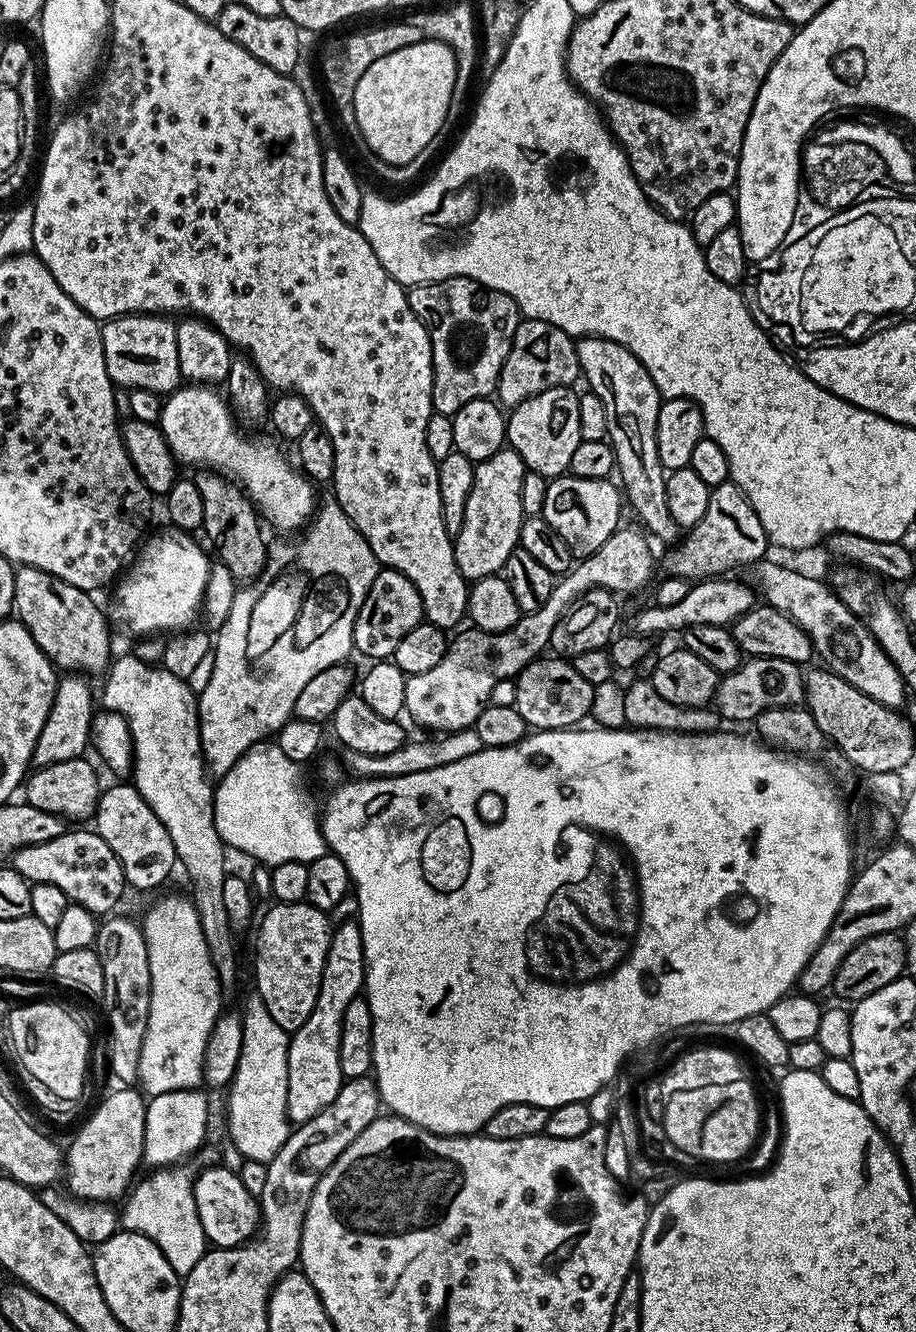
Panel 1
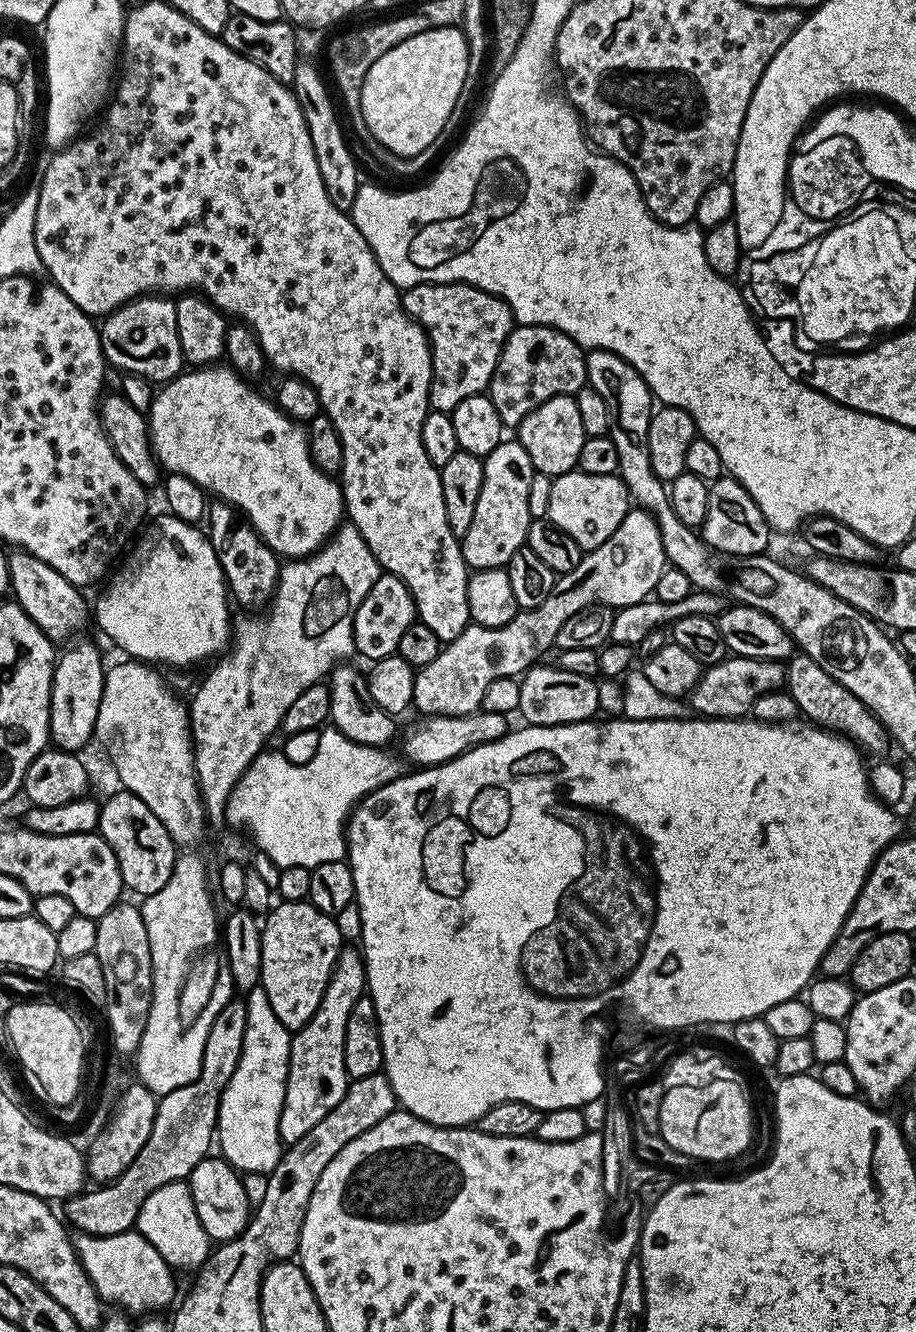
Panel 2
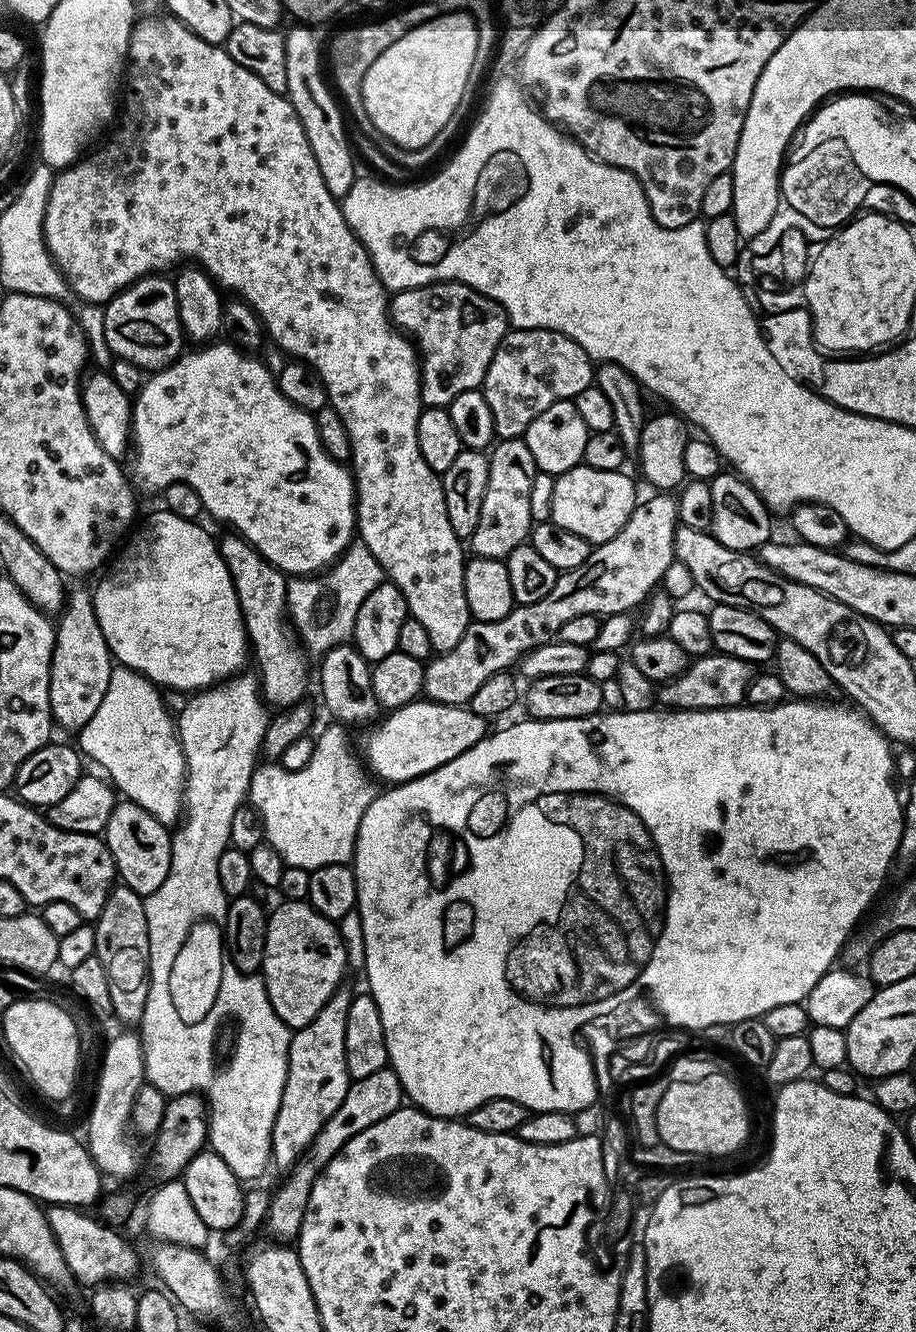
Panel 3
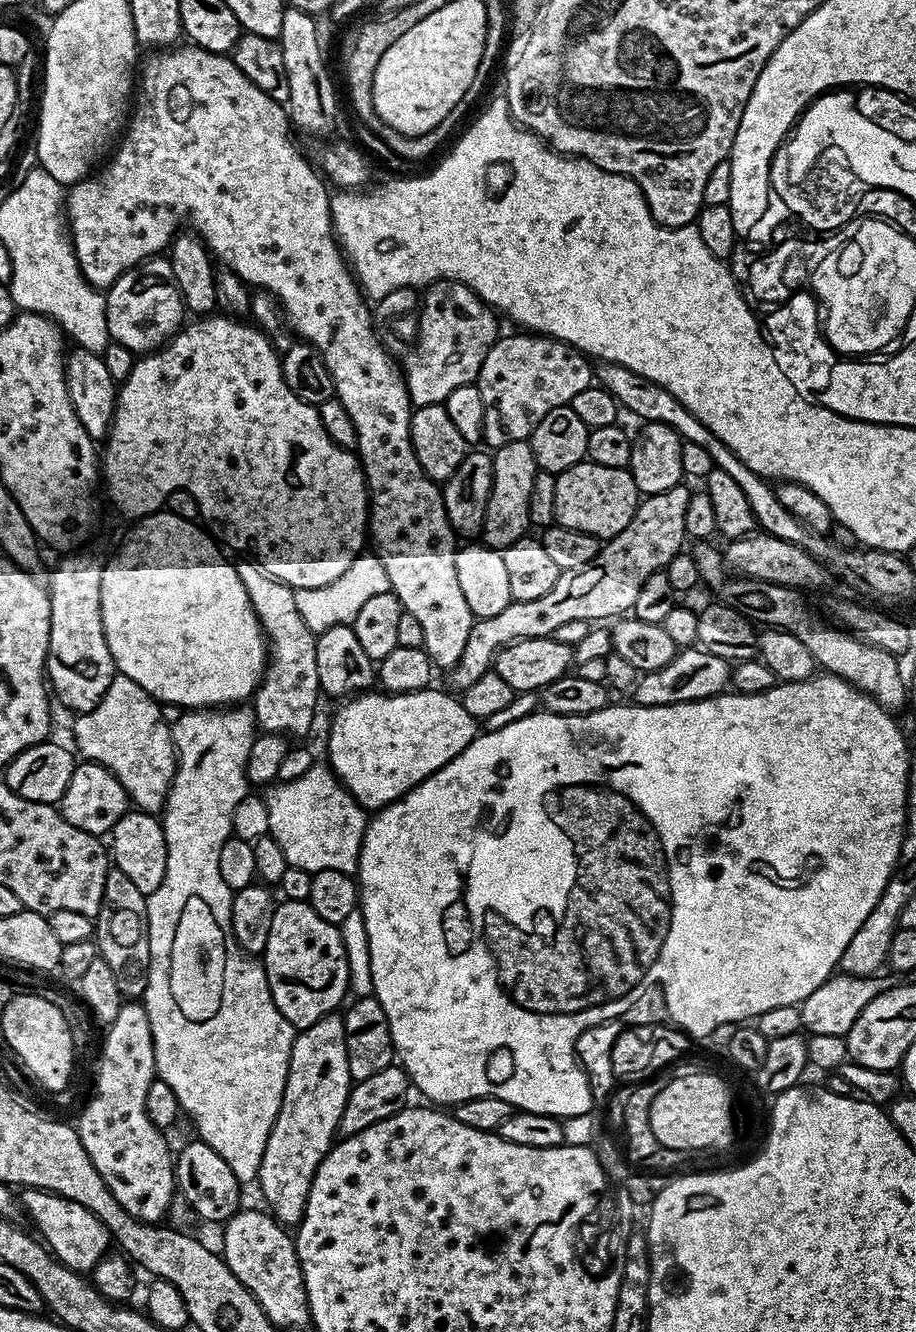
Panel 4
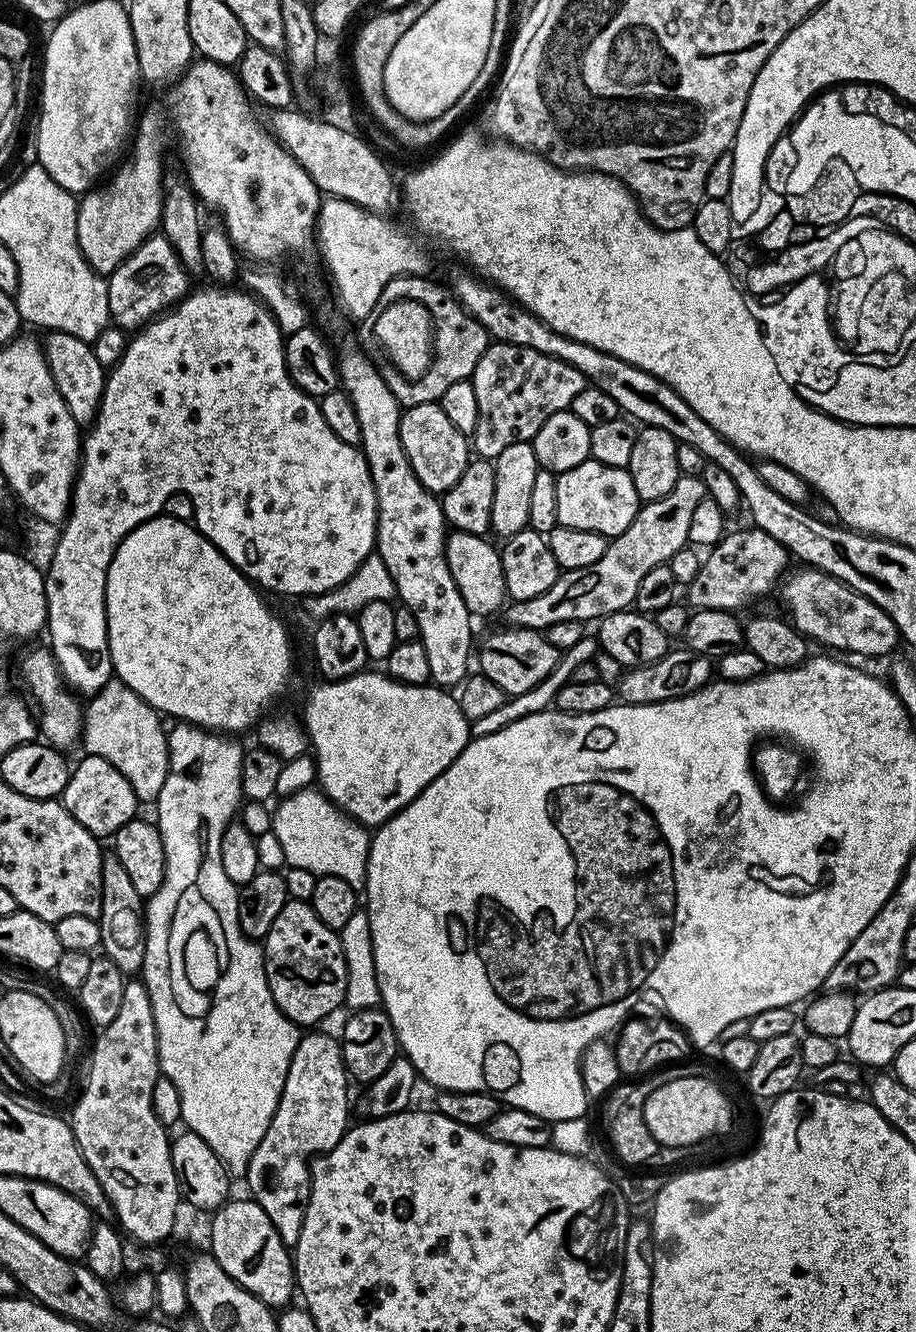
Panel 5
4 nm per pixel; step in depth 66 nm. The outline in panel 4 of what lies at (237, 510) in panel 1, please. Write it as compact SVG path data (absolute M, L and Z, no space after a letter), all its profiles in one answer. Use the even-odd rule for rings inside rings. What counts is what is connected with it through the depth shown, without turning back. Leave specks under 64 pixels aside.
M237 561L235 565L269 648L269 662L265 665L264 677L252 696L253 716L257 727L264 732L294 738L304 736L312 728L312 708L321 695L317 635L309 630L305 620L298 614L295 591L288 584L267 575L255 561Z

